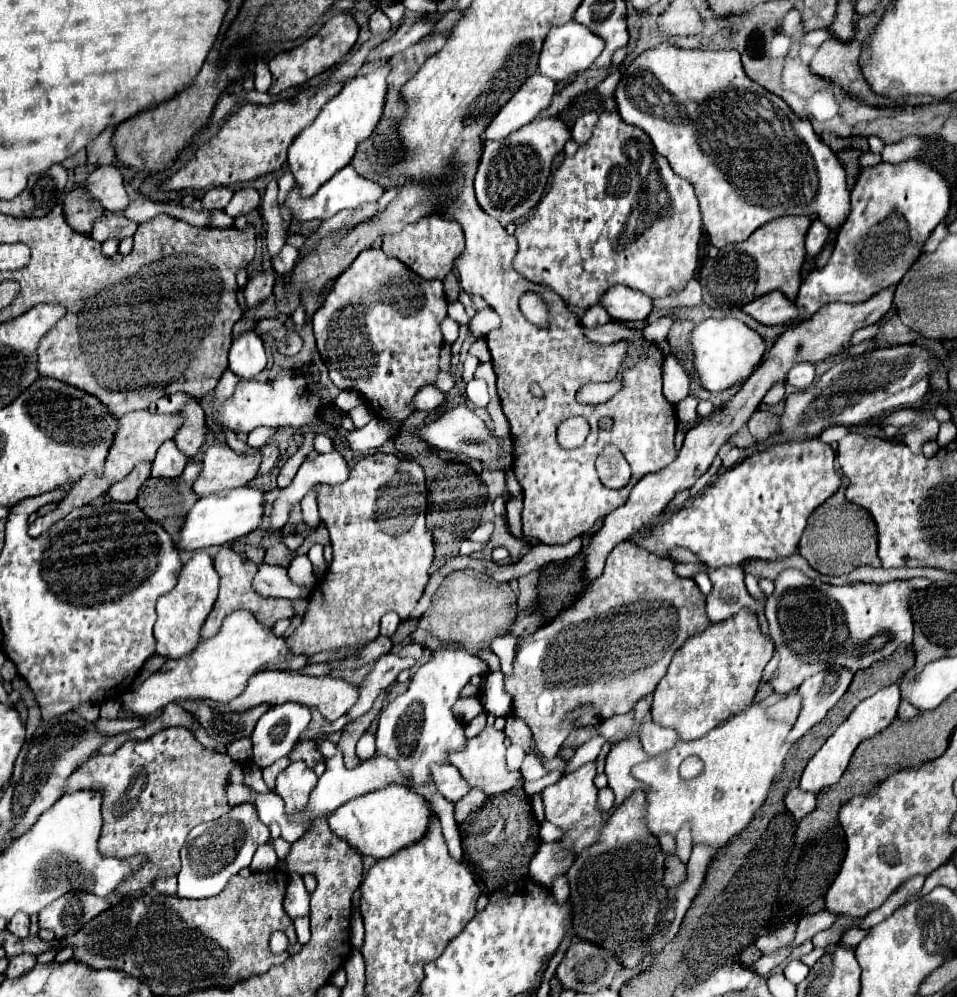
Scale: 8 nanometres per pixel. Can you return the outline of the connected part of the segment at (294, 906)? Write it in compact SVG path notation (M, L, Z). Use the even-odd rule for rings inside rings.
M291 874L289 886L287 886L287 896L285 896L285 908L291 918L299 916L309 916L309 892L305 890L303 878L299 874Z

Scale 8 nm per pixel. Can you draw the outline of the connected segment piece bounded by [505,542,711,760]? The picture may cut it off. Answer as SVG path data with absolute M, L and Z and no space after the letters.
M635 542L615 546L607 556L603 574L575 600L553 622L523 640L513 662L513 676L505 680L505 688L513 696L513 714L529 726L537 750L547 760L557 756L563 740L571 732L569 712L577 712L585 704L595 706L597 716L603 720L631 712L641 698L655 690L683 642L711 626L705 614L705 596L693 578L681 578L675 572L673 560L643 550Z

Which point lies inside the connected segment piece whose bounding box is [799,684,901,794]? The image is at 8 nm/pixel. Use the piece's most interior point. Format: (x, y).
(873, 715)

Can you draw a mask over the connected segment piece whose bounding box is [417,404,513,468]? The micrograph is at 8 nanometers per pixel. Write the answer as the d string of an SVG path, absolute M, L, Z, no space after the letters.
M457 404L449 410L445 410L439 418L435 418L431 424L425 424L417 430L421 434L421 438L437 448L437 450L447 450L447 452L459 452L459 454L465 454L469 458L475 458L483 464L489 464L489 466L497 466L497 468L505 468L507 464L511 464L513 460L513 454L511 454L511 438L507 440L499 440L495 438L487 428L485 428L485 422L475 416L465 404Z

